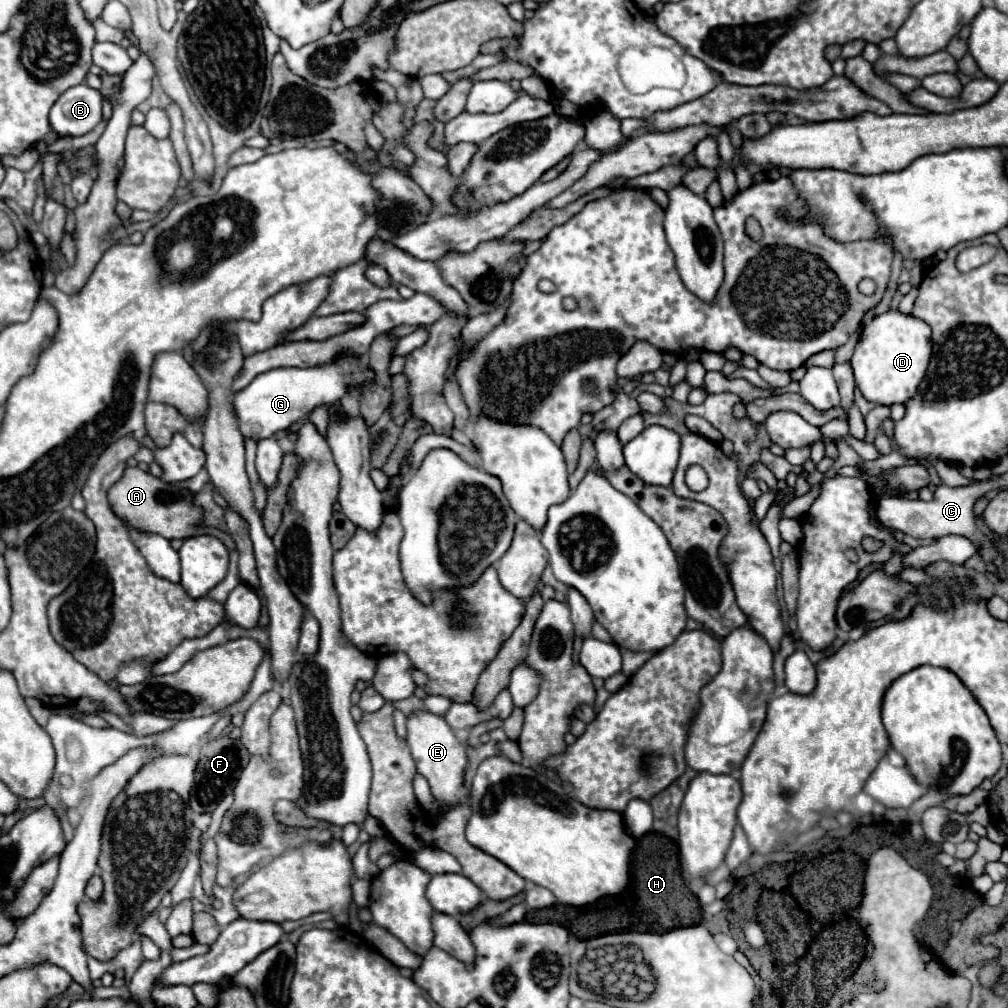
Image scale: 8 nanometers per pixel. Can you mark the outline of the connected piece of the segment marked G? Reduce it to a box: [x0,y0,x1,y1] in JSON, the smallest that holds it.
[231,356,367,442]

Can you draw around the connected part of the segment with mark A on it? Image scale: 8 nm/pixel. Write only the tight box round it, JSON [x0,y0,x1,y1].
[109,468,236,550]

